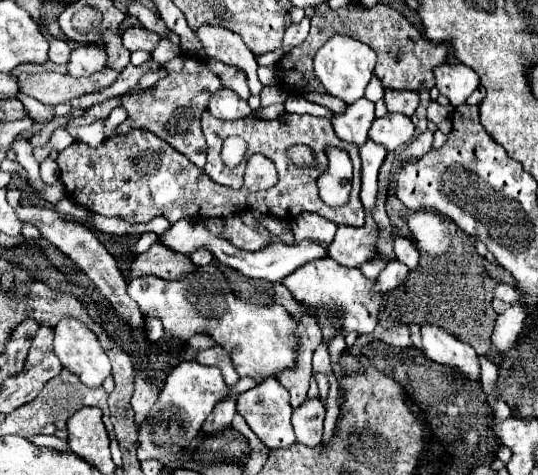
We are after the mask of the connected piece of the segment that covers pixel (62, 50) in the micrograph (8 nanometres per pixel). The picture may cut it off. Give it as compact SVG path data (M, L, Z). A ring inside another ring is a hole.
M49 34L47 39L49 42L48 55L50 57L50 61L54 61L54 63L68 63L70 53L72 53L72 47L70 47L66 41L52 37Z

